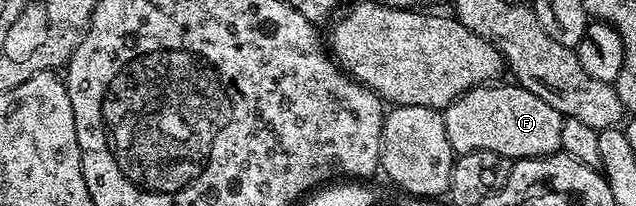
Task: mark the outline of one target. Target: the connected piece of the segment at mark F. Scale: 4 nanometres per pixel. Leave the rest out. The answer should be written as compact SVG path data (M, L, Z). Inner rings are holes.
M490 82L470 88L444 109L445 129L454 153L474 152L482 148L503 154L510 160L533 160L536 156L552 156L561 152L565 117L555 106L547 106L543 98L535 98L531 90L516 82Z

